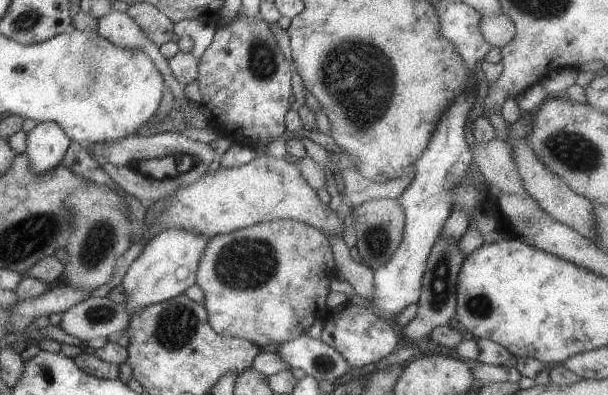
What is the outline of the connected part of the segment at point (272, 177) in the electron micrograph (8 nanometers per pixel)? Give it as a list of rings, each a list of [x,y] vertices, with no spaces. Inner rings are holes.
[[[256,156],[248,164],[242,164],[237,168],[218,168],[214,172],[205,173],[194,183],[175,190],[167,196],[170,202],[167,209],[155,218],[148,229],[153,235],[165,229],[191,229],[195,233],[206,237],[208,240],[215,235],[227,234],[243,227],[252,227],[257,223],[266,223],[275,219],[290,219],[300,221],[316,229],[318,232],[328,235],[340,235],[343,230],[343,212],[332,212],[327,204],[319,201],[317,192],[303,180],[301,173],[295,164],[286,162],[285,158],[272,156]]]

